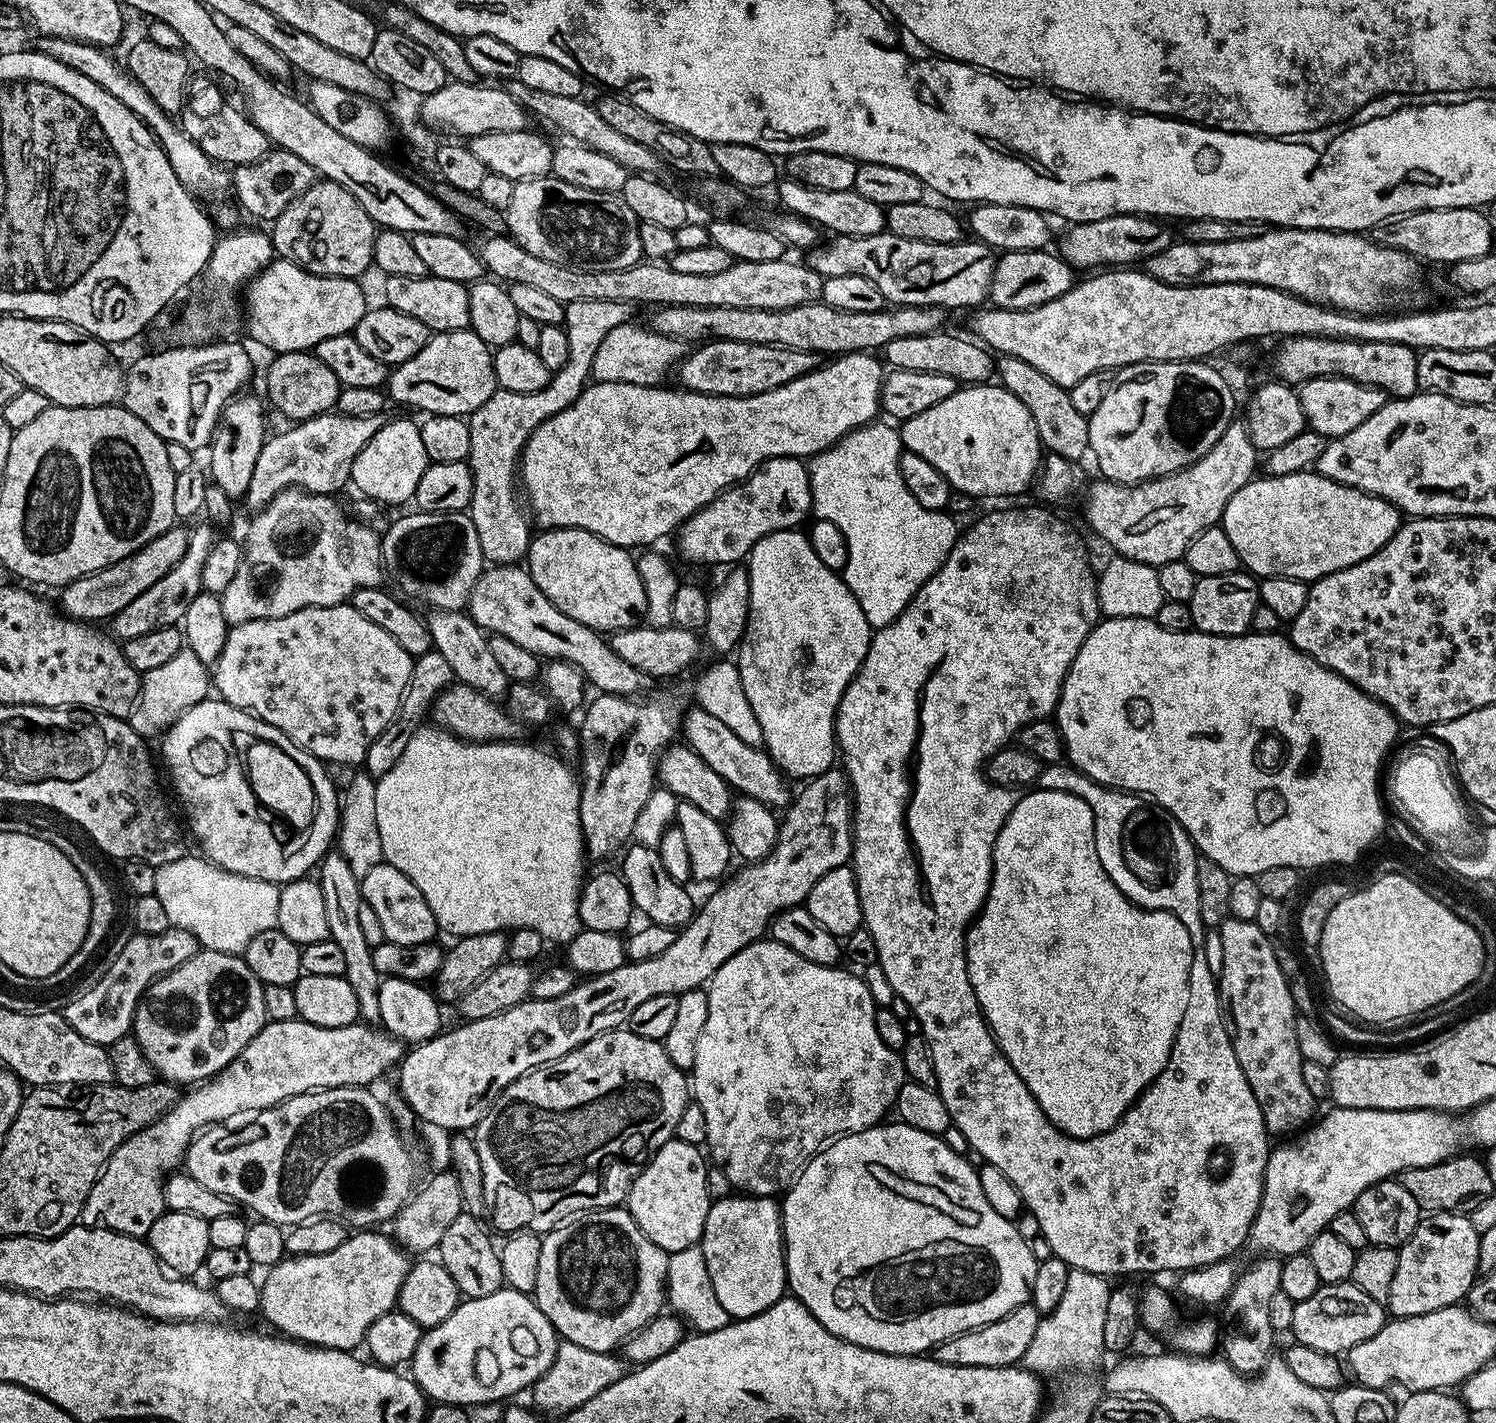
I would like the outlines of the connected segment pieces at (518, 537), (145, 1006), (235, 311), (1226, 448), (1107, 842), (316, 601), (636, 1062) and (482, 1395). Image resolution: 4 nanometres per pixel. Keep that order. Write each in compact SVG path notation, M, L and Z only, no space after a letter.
M587 300L564 305L562 326L570 338L570 358L566 358L566 366L553 372L552 381L534 394L518 394L500 388L467 417L470 454L466 463L472 469L470 515L474 530L478 530L478 542L485 561L493 565L516 564L527 557L534 528L529 513L520 509L520 500L516 497L520 458L524 455L526 442L530 434L534 434L542 422L546 422L546 418L566 410L566 406L574 403L584 392L590 383L594 354L598 354L602 338L606 338L614 326L629 323L633 319L632 312L633 305L622 302Z
M201 950L196 953L194 958L182 962L182 966L170 970L170 974L158 978L148 987L147 992L144 993L144 997L140 1000L140 1004L136 1008L136 1017L132 1023L132 1032L136 1037L138 1046L142 1046L142 1054L146 1054L150 1066L154 1066L159 1079L167 1080L169 1084L175 1084L177 1086L195 1086L215 1076L217 1072L221 1072L230 1062L234 1062L234 1058L238 1058L238 1054L242 1054L242 1050L246 1050L246 1042L250 1042L250 1038L254 1038L254 1034L258 1034L258 1030L262 1030L268 1021L266 1002L264 1001L264 985L260 983L258 977L250 970L250 966L246 966L243 955L233 954L231 952L209 952L207 950Z
M248 228L245 230L245 232L240 232L241 230L232 230L229 231L227 234L221 235L219 239L217 239L217 242L215 246L212 248L212 253L210 254L210 258L208 259L208 264L206 267L204 267L203 273L202 273L202 281L204 280L204 284L206 287L208 287L208 293L205 294L204 297L201 298L201 300L196 300L192 304L188 305L182 312L180 318L177 320L176 325L172 328L172 340L171 343L173 345L179 346L181 348L197 348L200 344L214 344L222 340L227 340L229 338L235 337L237 334L236 331L241 331L242 328L242 304L241 301L238 299L238 292L236 296L236 288L243 289L245 285L247 285L248 281L252 280L257 276L262 269L265 268L268 264L272 263L274 259L274 249L272 247L272 238L271 235L267 231L264 232L255 232L254 229Z
M1240 418L1233 419L1215 446L1201 460L1183 468L1181 472L1158 476L1155 480L1145 480L1142 484L1116 484L1103 478L1096 478L1094 482L1092 480L1087 485L1088 501L1084 504L1084 516L1089 524L1087 527L1106 538L1116 554L1131 560L1153 566L1179 560L1190 542L1202 534L1202 530L1217 527L1223 521L1226 502L1230 502L1230 498L1234 498L1234 494L1238 494L1238 490L1257 475L1256 459L1258 453L1254 442L1250 442L1247 423Z
M1064 762L1045 767L1041 771L1038 784L1041 788L1074 794L1082 798L1086 806L1090 806L1094 814L1098 858L1106 874L1114 882L1114 886L1118 886L1118 890L1122 890L1122 894L1126 894L1133 904L1138 904L1142 908L1161 908L1164 912L1174 914L1178 922L1182 922L1182 926L1190 930L1193 953L1203 953L1206 929L1202 922L1202 910L1198 910L1198 878L1196 877L1198 853L1183 826L1155 800L1149 800L1148 797L1135 792L1122 792L1119 788L1106 788Z
M285 488L266 507L259 509L248 528L248 541L242 544L242 555L238 574L220 596L222 610L229 625L282 618L294 614L294 610L313 606L334 606L343 604L359 588L379 588L386 580L386 569L380 555L381 533L367 528L367 523L357 522L347 516L332 496L319 496L303 488Z
M621 1026L613 1028L611 1032L603 1032L590 1042L570 1050L562 1058L546 1064L542 1068L536 1068L533 1072L527 1072L520 1076L506 1090L502 1090L499 1098L488 1107L488 1113L476 1123L474 1129L474 1139L478 1158L482 1158L482 1186L486 1202L488 1203L487 1215L492 1216L491 1227L503 1234L511 1234L521 1230L527 1230L537 1234L552 1231L561 1222L575 1217L577 1214L595 1212L598 1208L614 1208L623 1205L628 1198L628 1191L632 1189L632 1184L638 1178L641 1170L648 1165L652 1155L662 1147L665 1142L673 1139L676 1135L678 1117L682 1115L682 1110L690 1102L690 1080L685 1069L674 1066L670 1062L670 1056L666 1054L663 1043L650 1038L638 1038L638 1034L628 1031L627 1027Z
M507 1286L482 1298L464 1298L460 1305L438 1326L427 1329L418 1342L410 1361L410 1375L425 1397L436 1404L492 1404L520 1391L531 1389L554 1362L561 1341L556 1327L542 1314L535 1299L527 1292L519 1292Z

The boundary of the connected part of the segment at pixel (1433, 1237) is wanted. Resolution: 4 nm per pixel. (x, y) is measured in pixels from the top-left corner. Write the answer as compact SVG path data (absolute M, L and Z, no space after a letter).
M1433 1212L1425 1215L1412 1237L1398 1249L1398 1271L1394 1273L1394 1282L1390 1286L1390 1298L1386 1308L1393 1317L1430 1314L1434 1310L1459 1305L1468 1295L1472 1285L1478 1279L1480 1263L1478 1246L1480 1233L1474 1230L1471 1219L1458 1212Z

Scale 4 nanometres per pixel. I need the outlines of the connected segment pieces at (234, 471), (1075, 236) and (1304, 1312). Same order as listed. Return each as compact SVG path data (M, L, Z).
M237 395L228 401L216 423L212 443L206 449L206 468L211 483L217 484L233 502L243 501L244 495L248 493L254 462L258 462L258 454L262 454L262 446L270 435L268 424L264 421L265 401L260 401L256 396L244 395Z
M1143 214L1111 216L1110 218L1095 220L1089 224L1072 224L1069 227L1068 236L1064 236L1060 240L1058 255L1074 270L1081 270L1080 268L1100 270L1105 266L1136 266L1139 265L1136 264L1139 260L1140 263L1146 262L1154 254L1162 254L1162 250L1166 250L1166 246L1170 246L1174 242L1174 236L1172 236L1171 230L1164 224L1167 223L1163 219L1153 218Z
M1321 1284L1318 1290L1314 1290L1314 1294L1310 1294L1310 1298L1296 1301L1290 1336L1295 1343L1310 1346L1310 1350L1322 1350L1327 1356L1339 1357L1358 1346L1358 1342L1374 1338L1384 1323L1385 1305L1374 1302L1370 1294L1362 1294L1356 1284Z

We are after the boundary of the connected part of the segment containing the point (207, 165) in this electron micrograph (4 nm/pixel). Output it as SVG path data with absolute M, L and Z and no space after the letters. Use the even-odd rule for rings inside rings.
M43 34L37 35L37 37L36 44L34 44L35 51L54 58L54 62L62 62L62 66L70 66L70 70L78 70L78 74L82 74L82 78L90 78L90 82L102 86L102 90L106 90L106 94L118 98L118 102L122 102L122 106L129 108L152 131L152 135L162 146L170 166L174 166L174 174L178 174L178 182L182 182L186 191L197 198L220 196L224 191L229 191L229 169L214 163L201 150L198 142L194 142L194 138L187 136L179 123L169 113L164 112L162 106L158 106L158 102L154 102L154 98L150 98L150 94L146 94L146 90L142 90L139 82L121 65L119 68L104 53L107 51L95 44L87 44L85 40L71 40L61 36L46 36Z

